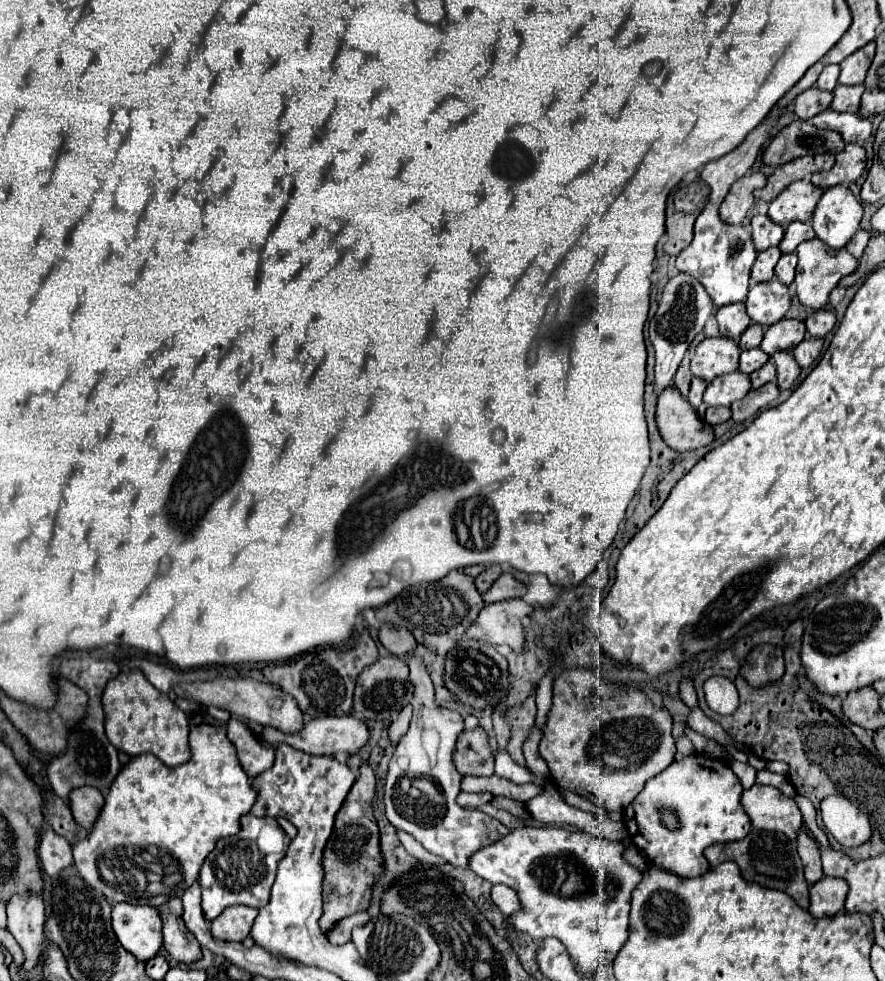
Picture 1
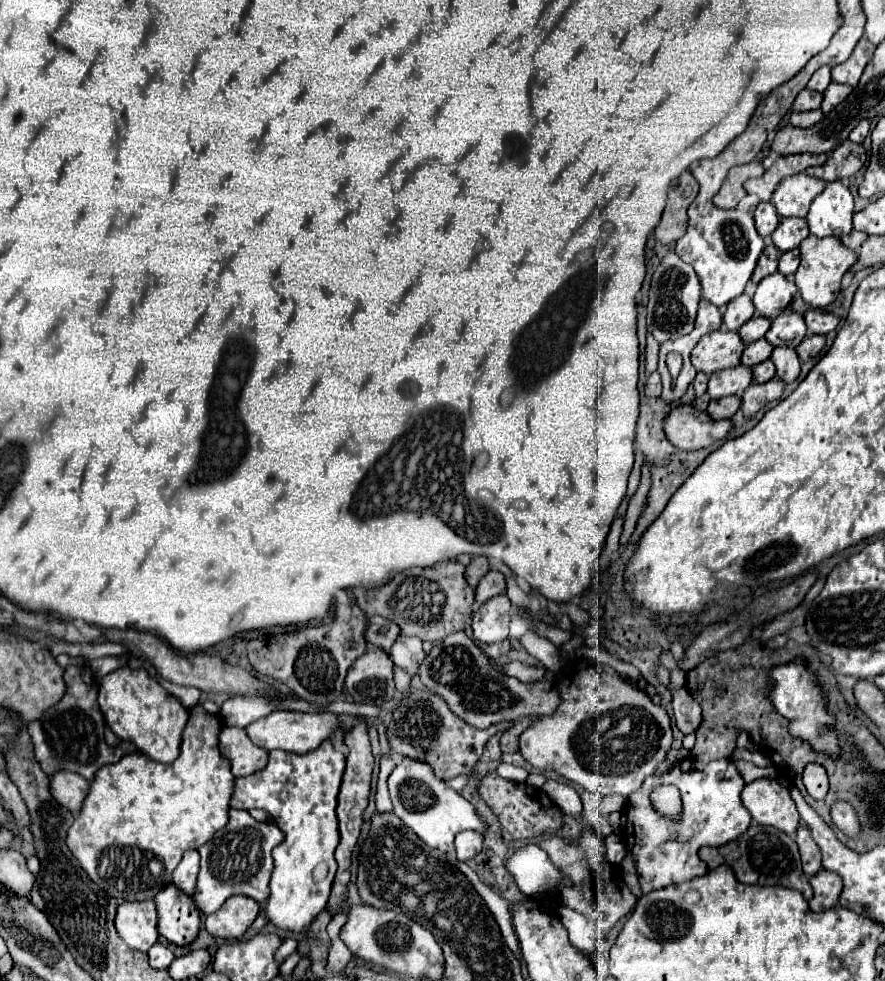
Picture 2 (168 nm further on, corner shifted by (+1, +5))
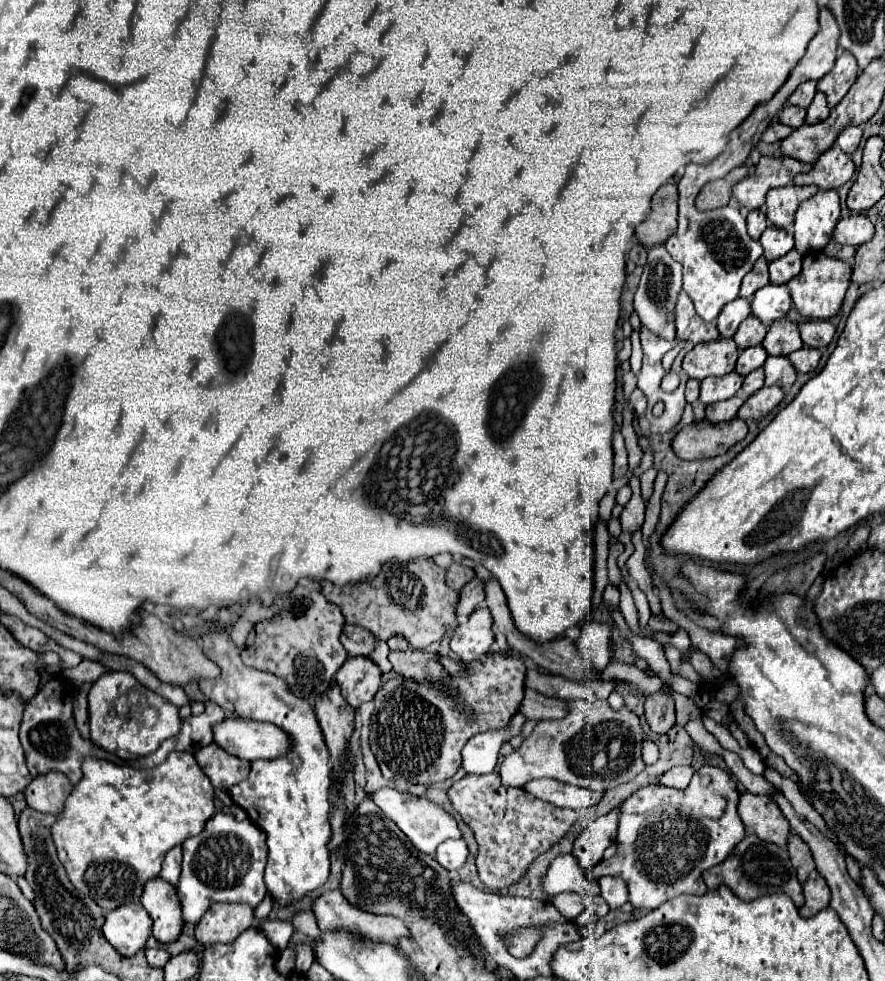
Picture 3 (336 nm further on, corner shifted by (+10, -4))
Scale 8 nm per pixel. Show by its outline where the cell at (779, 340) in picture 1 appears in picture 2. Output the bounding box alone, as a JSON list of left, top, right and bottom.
[766,310,806,348]

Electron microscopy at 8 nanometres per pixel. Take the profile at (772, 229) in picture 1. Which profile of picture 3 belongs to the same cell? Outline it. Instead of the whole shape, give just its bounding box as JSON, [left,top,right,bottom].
[747,209,767,239]

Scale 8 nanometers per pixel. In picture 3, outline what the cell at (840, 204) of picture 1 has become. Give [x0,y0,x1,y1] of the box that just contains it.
[795,191,839,255]

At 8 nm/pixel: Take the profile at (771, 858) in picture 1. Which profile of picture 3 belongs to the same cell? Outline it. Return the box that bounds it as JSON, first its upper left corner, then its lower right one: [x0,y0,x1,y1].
[703,833,803,907]

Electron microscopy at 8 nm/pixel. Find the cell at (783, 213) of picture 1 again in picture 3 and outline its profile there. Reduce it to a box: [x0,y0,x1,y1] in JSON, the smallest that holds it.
[765,185,819,229]

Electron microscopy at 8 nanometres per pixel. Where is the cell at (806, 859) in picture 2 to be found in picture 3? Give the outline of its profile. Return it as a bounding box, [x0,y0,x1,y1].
[789,835,815,883]

